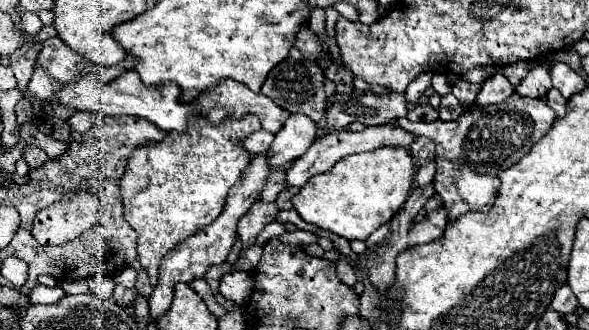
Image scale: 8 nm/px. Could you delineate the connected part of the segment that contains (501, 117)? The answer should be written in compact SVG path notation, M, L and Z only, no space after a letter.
M514 93L508 101L502 101L500 105L472 107L456 121L436 119L432 123L412 123L408 119L396 119L392 123L418 137L430 137L436 143L438 171L434 177L434 189L442 197L450 221L454 221L468 211L492 209L500 187L498 171L512 165L512 155L514 163L518 163L530 151L530 147L552 129L554 119L556 113L546 105L546 101L524 99Z

